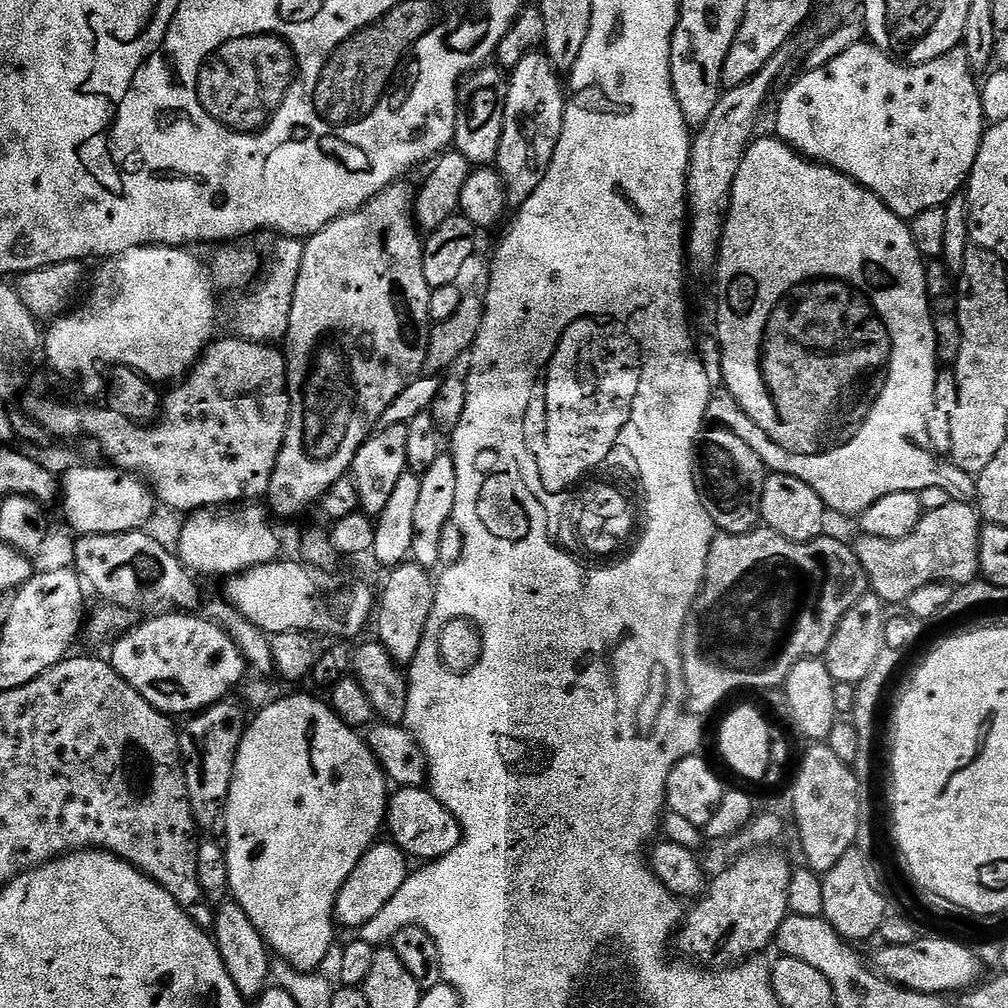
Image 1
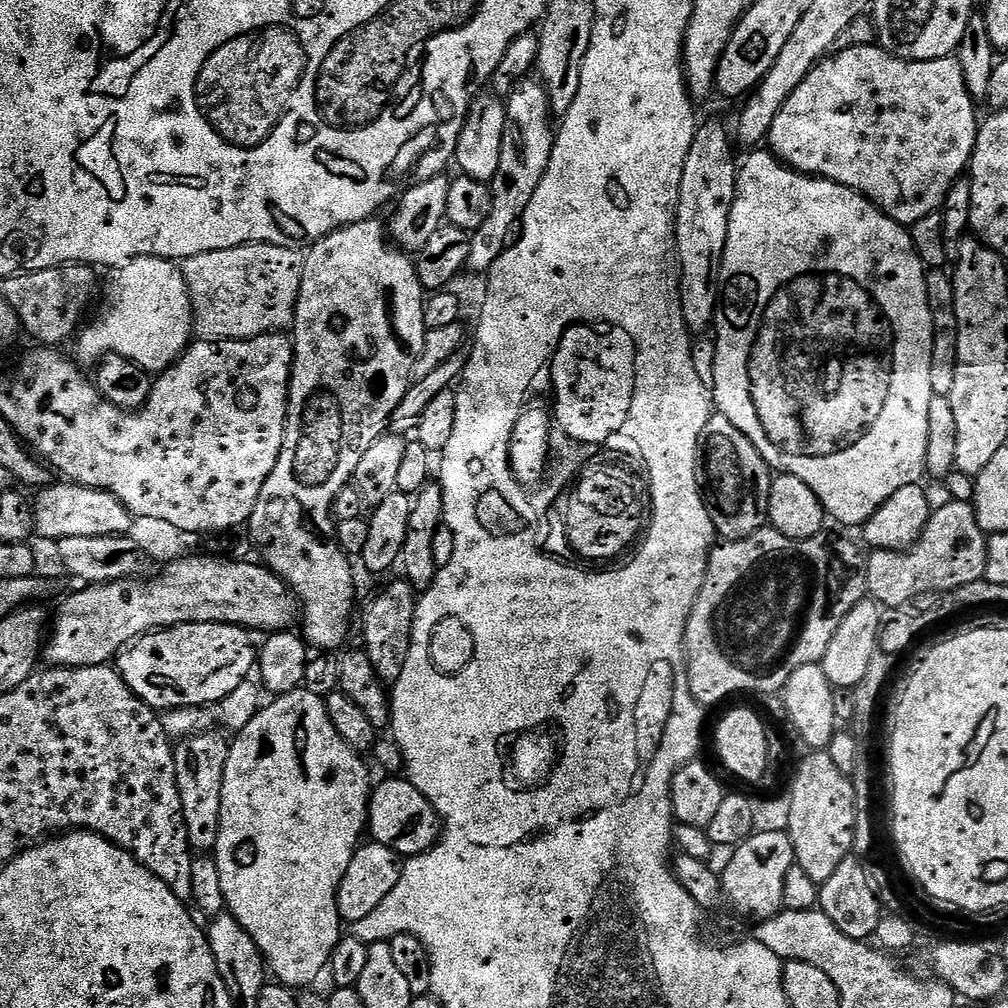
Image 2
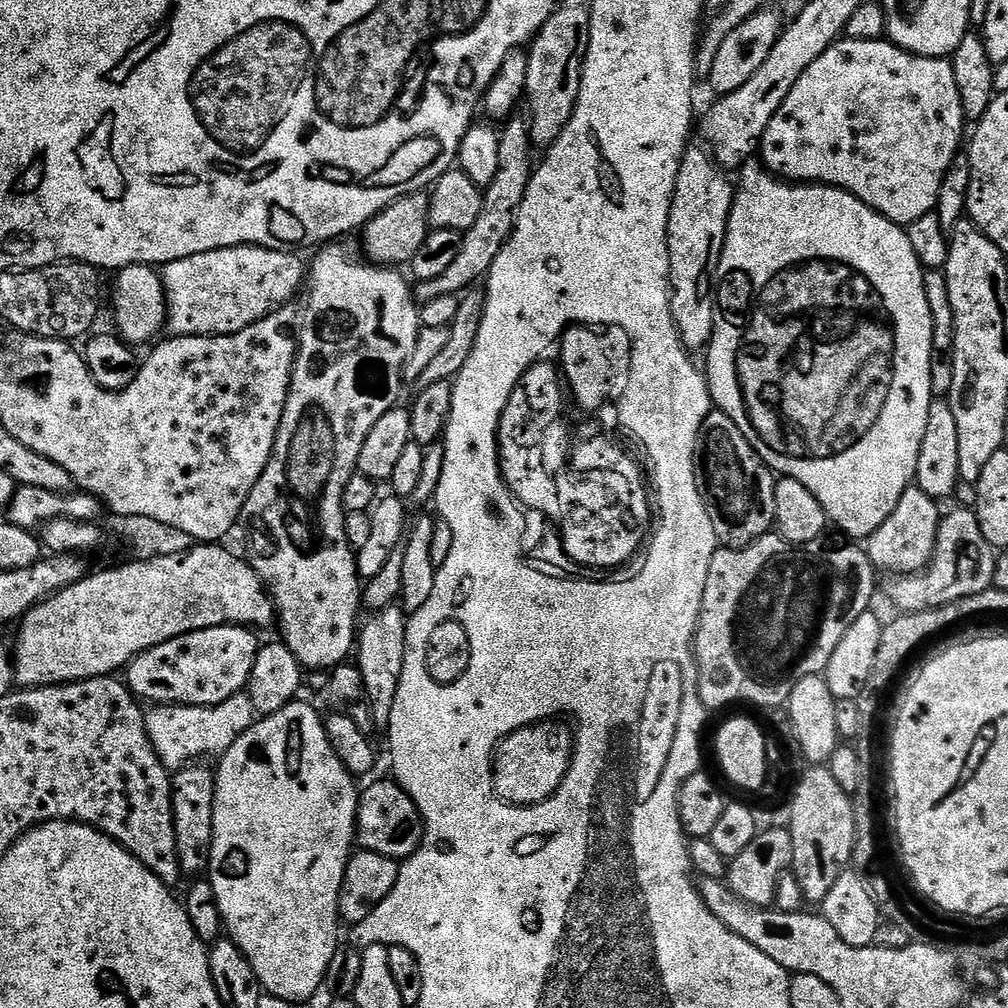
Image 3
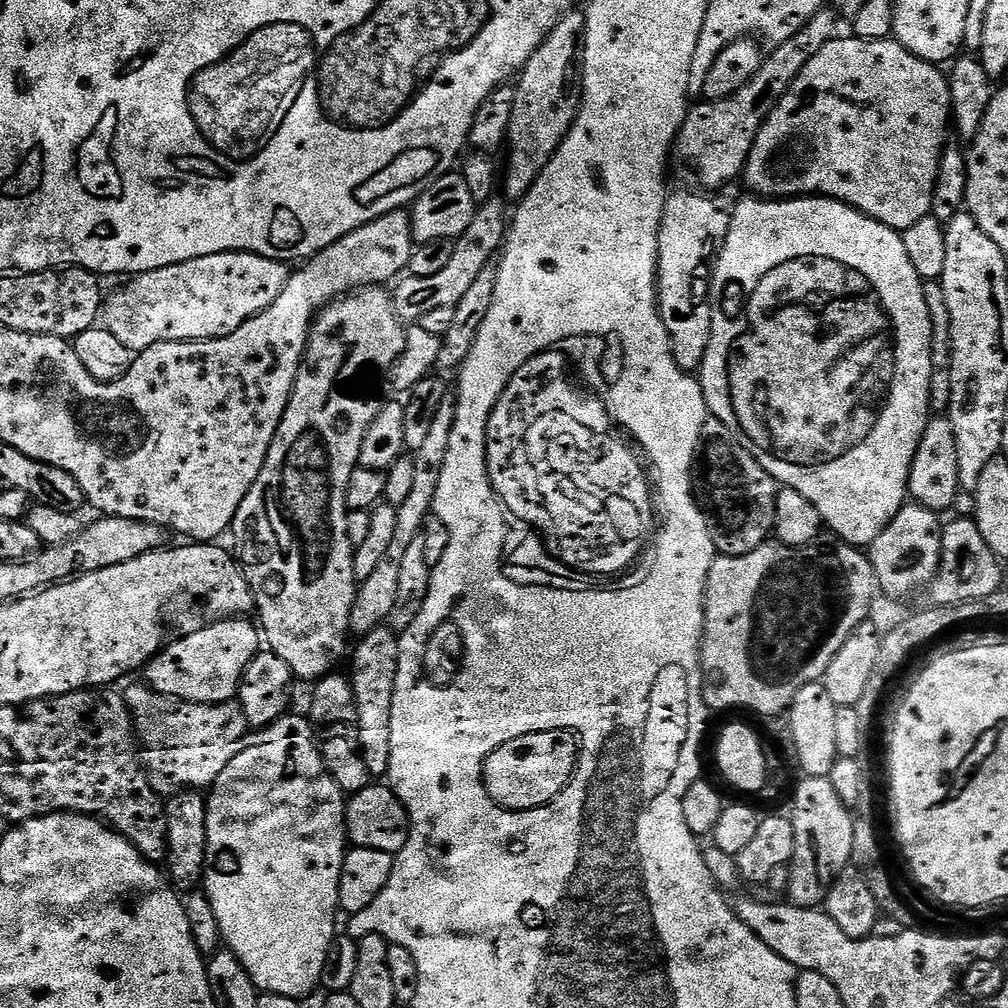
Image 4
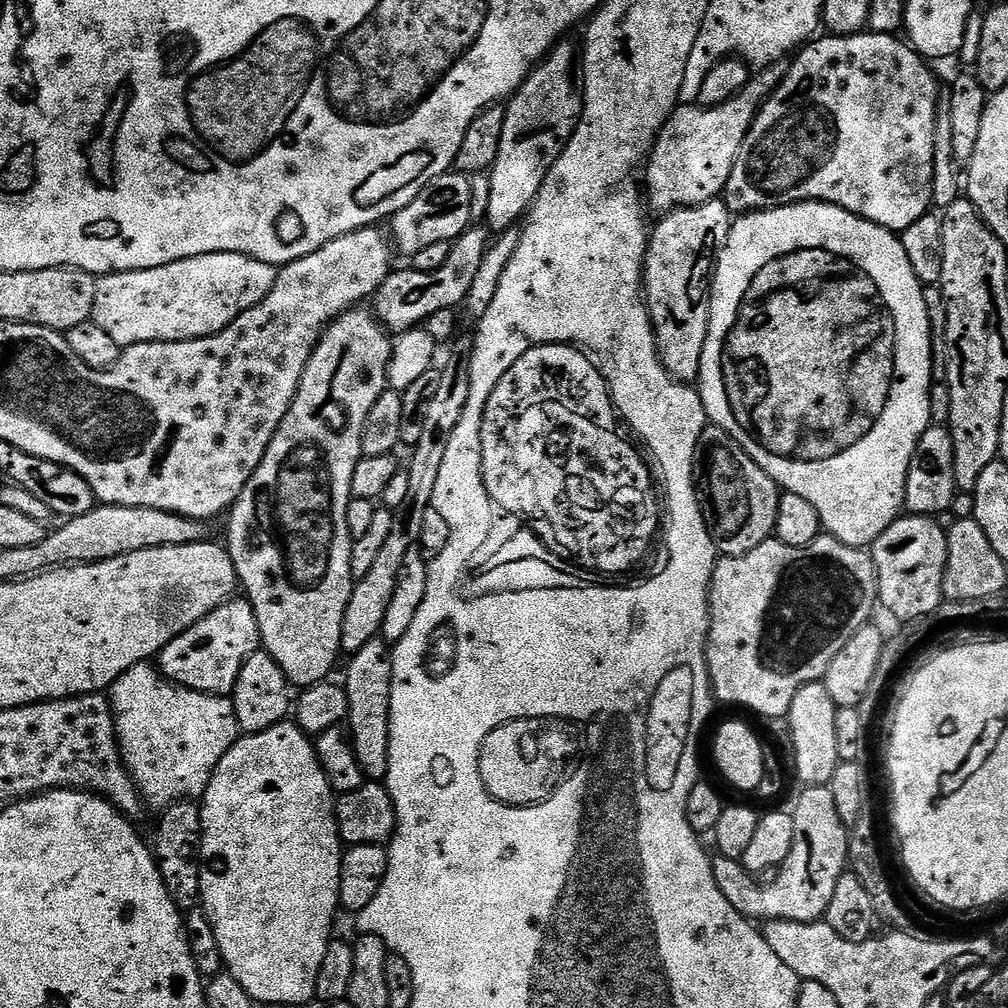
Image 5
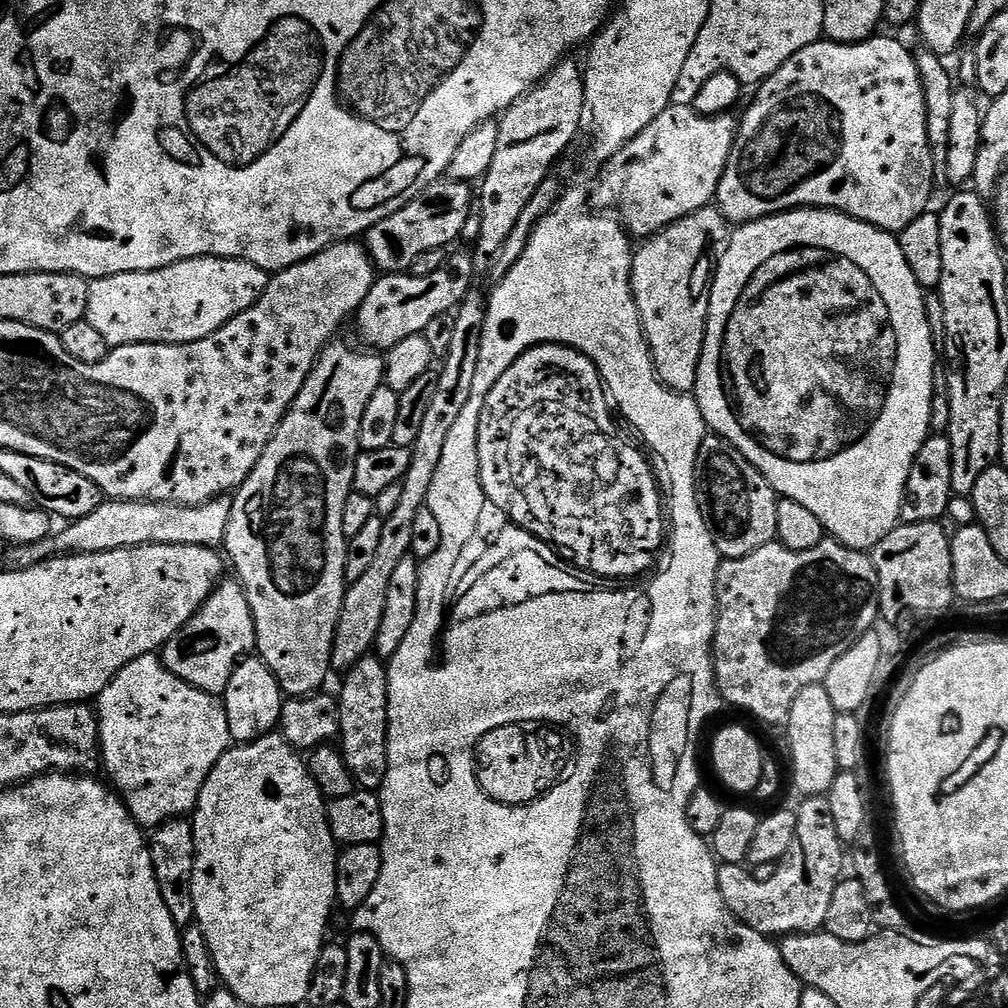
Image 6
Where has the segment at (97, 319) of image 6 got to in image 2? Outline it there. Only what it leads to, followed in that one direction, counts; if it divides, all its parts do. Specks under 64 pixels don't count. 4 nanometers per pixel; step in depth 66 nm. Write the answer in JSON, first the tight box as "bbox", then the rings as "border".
{"bbox":[180,244,305,339],"border":[[[243,244],[242,247],[232,247],[226,250],[203,252],[200,255],[191,256],[181,263],[180,269],[188,286],[188,293],[193,300],[193,315],[197,325],[206,330],[205,335],[211,339],[248,339],[254,336],[260,336],[264,332],[284,330],[291,327],[295,321],[295,308],[298,294],[301,290],[302,270],[304,269],[305,253],[296,249],[299,247],[287,244]]]}

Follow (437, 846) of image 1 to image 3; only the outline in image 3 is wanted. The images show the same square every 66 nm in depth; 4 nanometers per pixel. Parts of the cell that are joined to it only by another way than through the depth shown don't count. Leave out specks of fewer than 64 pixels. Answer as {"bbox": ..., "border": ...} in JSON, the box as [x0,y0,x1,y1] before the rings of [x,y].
{"bbox":[356,779,424,862],"border":[[[393,779],[380,780],[360,793],[356,815],[356,844],[366,852],[382,854],[400,862],[416,852],[424,837],[424,822],[413,800]]]}

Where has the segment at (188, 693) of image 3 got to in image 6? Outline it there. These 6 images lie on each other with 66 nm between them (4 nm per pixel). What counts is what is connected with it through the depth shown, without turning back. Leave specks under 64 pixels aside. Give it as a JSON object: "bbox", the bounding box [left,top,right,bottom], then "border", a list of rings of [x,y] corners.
{"bbox":[162,579,256,696],"border":[[[221,579],[194,618],[190,618],[162,649],[164,665],[171,672],[211,696],[220,696],[226,690],[236,665],[256,646],[256,627],[246,590],[239,579],[228,579]]]}

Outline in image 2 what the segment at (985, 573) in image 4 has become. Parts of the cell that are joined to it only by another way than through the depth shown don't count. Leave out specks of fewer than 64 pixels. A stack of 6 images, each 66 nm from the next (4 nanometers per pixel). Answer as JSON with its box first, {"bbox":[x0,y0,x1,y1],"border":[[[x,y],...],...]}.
{"bbox":[864,498,989,610],"border":[[[953,498],[946,506],[935,509],[928,518],[923,534],[915,544],[903,552],[882,552],[879,550],[867,557],[864,565],[864,577],[868,583],[866,592],[877,604],[888,610],[904,610],[911,600],[924,596],[927,592],[944,592],[951,594],[957,588],[981,583],[987,570],[987,552],[989,537],[980,528],[976,517],[976,509],[967,499]]]}

